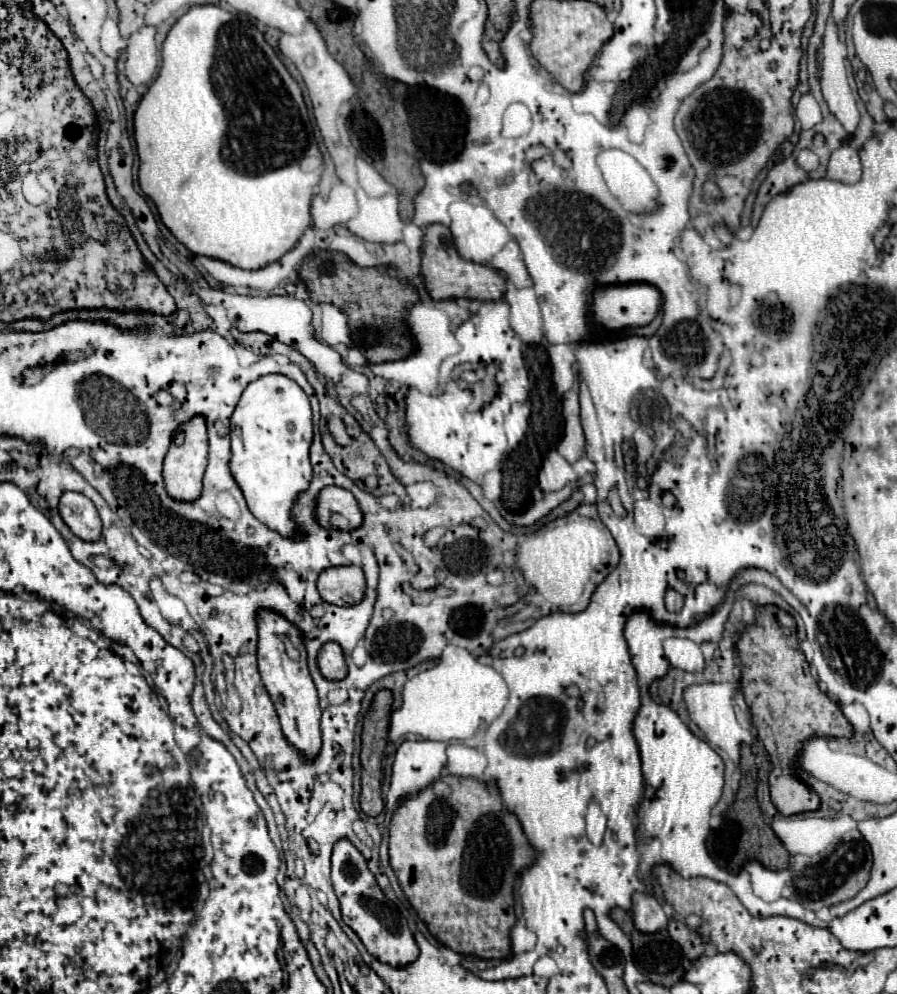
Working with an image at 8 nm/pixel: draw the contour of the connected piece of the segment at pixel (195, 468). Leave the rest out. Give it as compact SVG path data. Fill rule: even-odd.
M194 417L192 421L184 423L178 435L178 441L172 443L166 459L164 459L164 485L174 501L184 501L192 503L202 495L202 479L204 479L204 469L208 461L208 437L206 437L206 423L202 417Z

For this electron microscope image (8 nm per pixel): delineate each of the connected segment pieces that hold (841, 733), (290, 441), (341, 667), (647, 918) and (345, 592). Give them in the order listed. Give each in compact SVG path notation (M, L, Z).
M760 605L756 611L756 621L752 625L746 625L744 631L740 633L740 639L736 643L736 651L740 657L740 685L742 693L746 697L746 703L750 707L750 717L752 723L758 731L758 739L764 743L768 755L772 757L772 771L770 771L770 795L772 803L782 815L794 815L802 811L814 811L820 807L818 795L808 787L802 785L798 779L798 767L790 767L790 761L798 755L802 749L802 743L814 735L830 735L830 737L850 737L854 733L854 727L848 723L848 719L842 715L838 703L834 703L824 691L820 691L816 679L810 673L810 665L806 663L804 653L798 647L798 637L796 637L796 621L794 617L778 609L776 605Z
M264 375L252 381L234 413L230 427L230 473L244 493L248 509L264 525L284 537L296 537L290 507L312 477L308 449L312 443L312 411L306 393L284 375Z
M324 643L318 651L318 669L326 679L338 681L346 677L346 663L338 643Z
M646 893L632 895L632 913L634 913L634 925L642 933L656 933L668 923L668 917L660 901Z
M356 565L328 567L318 577L320 597L332 605L356 605L364 597L364 589L364 573Z

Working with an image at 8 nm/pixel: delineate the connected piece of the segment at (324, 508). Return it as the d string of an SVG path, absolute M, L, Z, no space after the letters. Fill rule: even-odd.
M324 487L318 493L318 507L316 507L316 519L324 529L330 529L328 515L330 511L338 511L350 521L350 529L360 527L362 513L354 499L354 495L342 487Z

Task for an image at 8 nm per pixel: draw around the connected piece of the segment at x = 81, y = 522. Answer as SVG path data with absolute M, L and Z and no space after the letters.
M64 493L60 497L58 511L70 531L82 541L98 541L102 535L102 521L94 503L82 493Z

